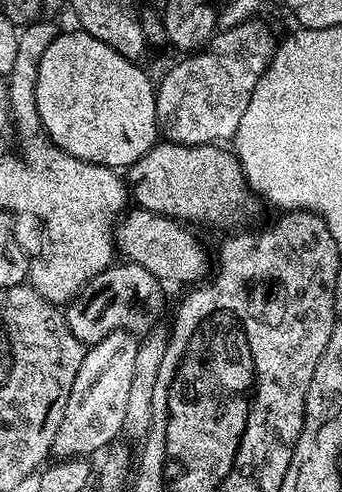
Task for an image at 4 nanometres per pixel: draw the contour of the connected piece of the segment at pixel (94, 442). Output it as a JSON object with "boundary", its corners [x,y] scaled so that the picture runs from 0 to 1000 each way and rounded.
{"boundary":[[[339,669],[254,707],[234,738],[234,754],[222,754],[222,778],[211,778],[175,868],[164,876],[152,915],[161,931],[240,933],[263,925],[251,921],[284,923],[348,894],[363,868],[363,833],[374,819],[404,697],[406,687],[395,679]]]}

